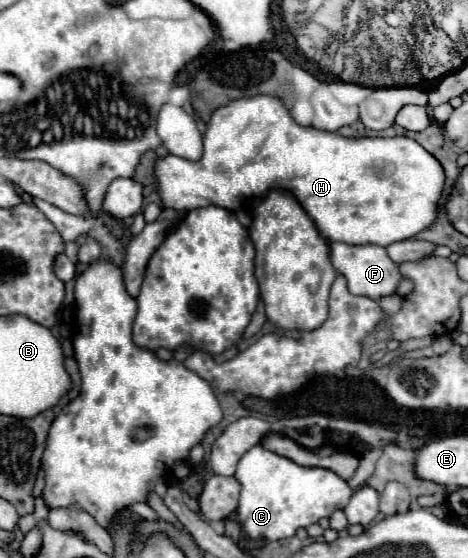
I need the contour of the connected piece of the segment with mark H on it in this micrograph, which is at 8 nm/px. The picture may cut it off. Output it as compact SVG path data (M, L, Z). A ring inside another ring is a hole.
M253 95L253 97L245 97L245 99L233 99L227 105L217 107L211 113L207 129L203 133L203 157L199 161L187 161L187 159L175 157L175 155L165 155L165 157L159 157L155 161L153 173L155 173L155 181L157 181L157 193L159 193L161 203L163 203L165 209L191 211L191 209L197 209L197 207L215 205L215 207L223 207L227 211L239 211L239 209L243 209L247 199L251 199L251 197L259 199L259 197L265 197L273 189L281 189L281 191L289 191L289 193L295 195L295 199L305 209L305 213L313 221L313 225L319 231L319 235L325 237L327 241L341 241L341 243L347 243L347 245L381 245L381 247L387 247L387 245L391 245L395 241L405 241L405 239L417 235L419 231L427 229L435 221L435 217L437 217L437 201L441 197L443 179L445 179L441 163L433 155L429 155L415 139L409 139L409 137L381 137L381 139L363 137L363 139L351 139L351 137L341 137L337 133L321 131L321 129L315 129L315 127L303 127L291 117L291 113L285 107L285 103L279 97L273 97L273 95Z

